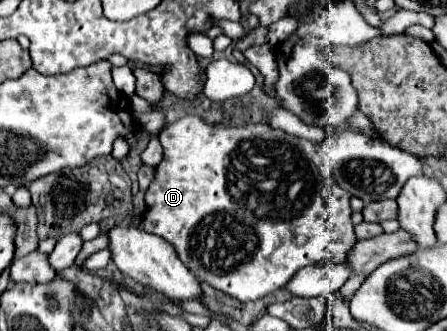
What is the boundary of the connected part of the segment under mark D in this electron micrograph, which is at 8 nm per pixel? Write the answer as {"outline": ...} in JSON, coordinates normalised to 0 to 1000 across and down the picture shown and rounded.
{"outline":[[[412,344],[403,363],[376,375],[362,399],[358,399],[358,435],[367,447],[367,477],[349,508],[349,538],[336,556],[331,580],[327,580],[327,616],[331,634],[322,647],[322,671],[318,689],[336,707],[349,707],[367,725],[376,725],[403,785],[421,804],[421,816],[443,840],[465,852],[470,864],[479,864],[483,876],[497,876],[501,888],[515,888],[519,900],[532,900],[537,912],[555,912],[555,906],[577,906],[595,888],[609,888],[626,870],[635,870],[644,858],[644,846],[680,804],[698,798],[698,792],[720,792],[734,785],[734,761],[743,749],[743,792],[770,792],[774,767],[792,749],[796,737],[796,707],[792,707],[792,677],[783,665],[783,586],[770,586],[770,574],[761,574],[752,556],[734,562],[725,556],[725,538],[716,532],[711,502],[702,495],[698,477],[707,477],[707,441],[694,423],[667,417],[667,411],[649,411],[631,393],[604,387],[600,375],[532,375],[532,381],[465,381],[447,363],[447,350],[438,344]]]}

